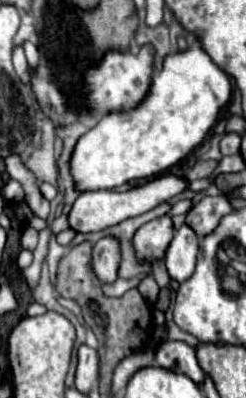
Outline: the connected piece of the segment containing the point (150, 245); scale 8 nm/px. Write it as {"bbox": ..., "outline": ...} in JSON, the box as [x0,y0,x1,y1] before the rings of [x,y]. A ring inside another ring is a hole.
{"bbox":[132,216,174,262],"outline":[[[168,216],[154,218],[142,224],[132,236],[132,246],[140,262],[158,262],[164,258],[166,248],[174,236],[174,226]]]}

